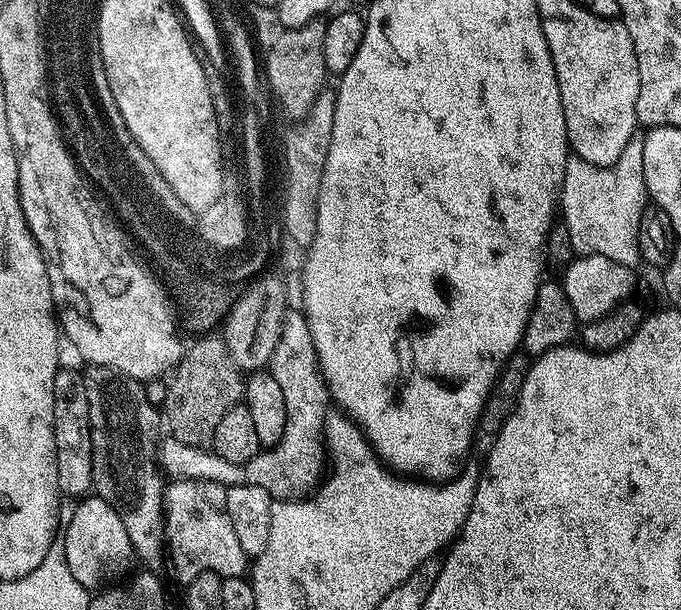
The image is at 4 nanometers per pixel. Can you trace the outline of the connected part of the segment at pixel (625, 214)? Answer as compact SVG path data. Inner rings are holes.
M632 136L622 158L605 168L594 166L575 154L569 155L558 208L568 227L573 253L610 258L629 266L641 263L640 250L634 250L634 244L640 244L640 228L650 204L642 170L643 149L644 136Z

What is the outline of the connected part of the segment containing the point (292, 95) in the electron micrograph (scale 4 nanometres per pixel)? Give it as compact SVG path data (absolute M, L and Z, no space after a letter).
M311 20L306 22L306 26L286 28L279 34L281 36L273 42L272 49L268 52L268 61L265 59L262 64L271 95L281 96L284 100L315 100L325 87L326 58L322 52L322 44L326 38L325 21Z

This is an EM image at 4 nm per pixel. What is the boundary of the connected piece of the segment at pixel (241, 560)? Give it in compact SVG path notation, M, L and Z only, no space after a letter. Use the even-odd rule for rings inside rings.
M172 480L165 487L166 554L181 585L188 585L203 572L213 572L221 578L245 575L250 558L234 534L234 526L230 526L230 518L226 514L227 493L224 485L205 480Z

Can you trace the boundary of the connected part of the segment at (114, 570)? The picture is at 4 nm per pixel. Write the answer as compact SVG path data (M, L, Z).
M89 494L77 504L80 505L73 510L69 520L67 517L62 528L66 566L70 566L70 574L74 574L74 578L78 578L78 582L82 582L86 589L100 590L105 586L115 585L129 575L128 567L134 564L134 553L130 538L126 535L126 526L122 526L118 510L114 510L114 506L110 506L110 502L106 502L101 496Z

